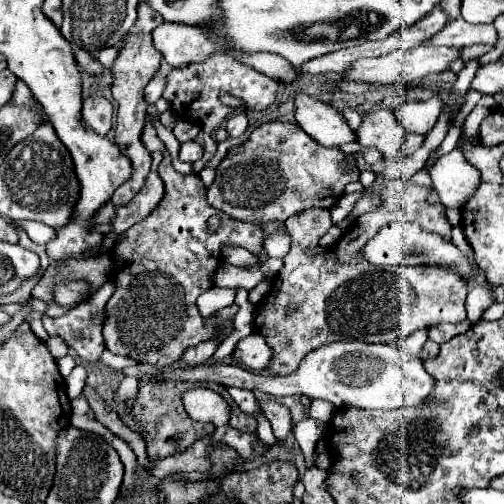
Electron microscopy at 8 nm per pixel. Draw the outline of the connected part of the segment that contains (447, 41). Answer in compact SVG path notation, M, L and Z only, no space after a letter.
M458 18L456 22L446 24L436 36L422 42L422 46L472 46L472 44L488 44L496 42L496 28L488 26L472 26Z

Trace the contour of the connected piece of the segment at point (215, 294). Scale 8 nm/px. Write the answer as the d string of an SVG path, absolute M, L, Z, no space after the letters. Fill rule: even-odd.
M214 286L214 288L208 288L204 294L200 294L196 304L198 304L202 318L208 320L216 310L230 306L234 302L234 296L236 296L236 292L232 288L216 288Z

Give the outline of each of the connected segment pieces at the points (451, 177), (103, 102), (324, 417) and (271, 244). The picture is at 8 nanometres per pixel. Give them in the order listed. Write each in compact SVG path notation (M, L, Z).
M452 150L434 164L434 168L430 170L430 178L440 194L442 206L460 210L460 202L464 202L464 198L468 198L468 194L476 190L480 172L466 162L460 150Z
M88 96L82 108L84 122L100 136L106 136L112 128L112 104L102 96Z
M312 400L312 406L310 406L310 416L312 418L316 418L320 422L330 422L332 412L334 412L334 406L328 404L326 400Z
M286 232L272 234L264 242L264 248L266 248L268 256L272 256L272 258L284 258L288 254L288 250L290 250L290 236Z

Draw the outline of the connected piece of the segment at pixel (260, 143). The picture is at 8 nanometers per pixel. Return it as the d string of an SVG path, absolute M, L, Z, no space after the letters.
M272 120L254 128L244 144L232 146L228 150L226 158L216 168L214 184L208 188L208 202L232 218L240 218L242 222L252 222L258 226L268 220L284 222L294 212L298 214L300 210L308 210L308 208L330 208L344 194L342 188L348 182L358 180L358 170L342 168L340 166L342 160L344 160L344 154L340 152L340 148L336 146L326 148L318 144L298 124Z

